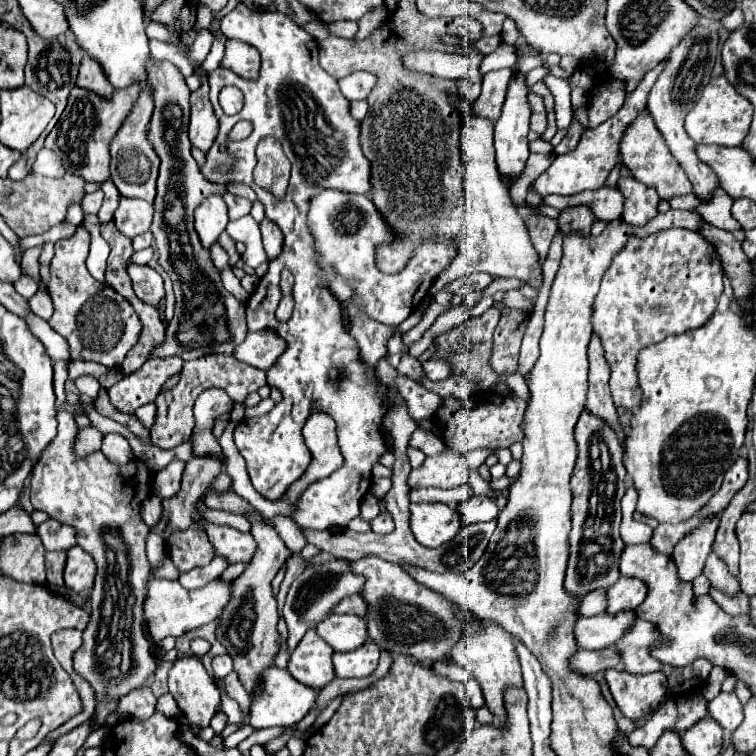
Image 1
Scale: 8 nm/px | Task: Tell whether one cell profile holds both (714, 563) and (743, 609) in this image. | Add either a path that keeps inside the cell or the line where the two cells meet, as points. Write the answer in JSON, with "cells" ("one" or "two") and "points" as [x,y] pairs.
{"cells":"two","points":[[712,588],[717,588],[719,591],[724,592],[725,595],[728,595],[732,598],[736,598],[736,596],[740,595],[742,592]]}

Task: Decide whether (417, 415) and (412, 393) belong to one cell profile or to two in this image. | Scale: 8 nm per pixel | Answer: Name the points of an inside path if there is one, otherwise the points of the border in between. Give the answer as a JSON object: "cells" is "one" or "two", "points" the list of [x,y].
{"cells":"one","points":[[415,404]]}

